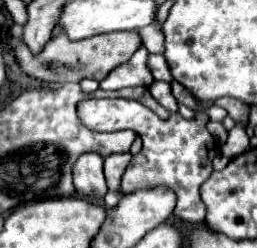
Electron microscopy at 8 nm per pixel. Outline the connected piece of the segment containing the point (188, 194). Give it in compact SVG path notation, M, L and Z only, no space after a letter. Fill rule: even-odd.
M88 98L78 102L78 118L84 126L96 132L110 132L120 128L132 128L142 136L142 150L132 156L124 176L122 176L122 192L146 190L146 188L170 188L176 194L174 216L186 222L204 222L206 206L200 198L200 184L212 174L212 160L218 154L218 142L208 132L208 116L206 112L196 112L194 118L186 120L178 112L170 114L168 120L158 118L152 110L136 100L126 98Z

